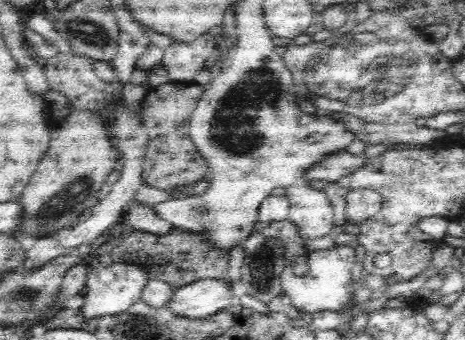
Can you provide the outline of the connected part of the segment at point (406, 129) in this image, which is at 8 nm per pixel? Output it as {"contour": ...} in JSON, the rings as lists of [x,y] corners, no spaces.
{"contour":[[[333,113],[332,116],[338,116],[338,118],[344,120],[356,138],[365,142],[367,146],[399,143],[425,145],[432,143],[434,140],[441,140],[446,136],[445,131],[429,129],[424,127],[422,122],[401,124],[367,123],[345,113]]]}

